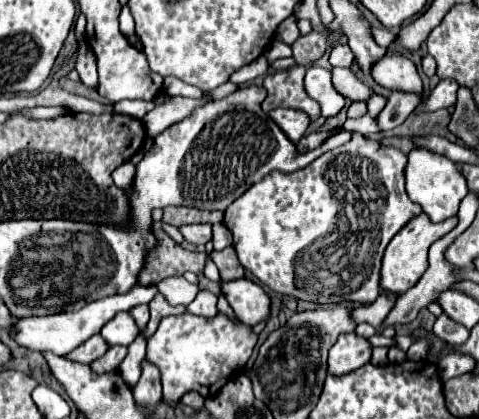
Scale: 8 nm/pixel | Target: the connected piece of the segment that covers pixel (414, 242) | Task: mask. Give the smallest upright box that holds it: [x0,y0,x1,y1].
[381,212,457,292]

